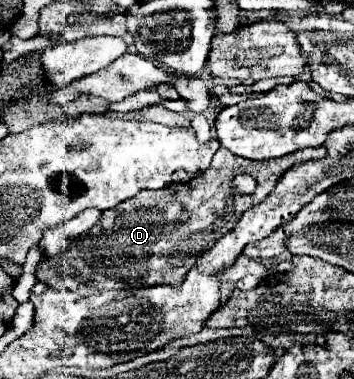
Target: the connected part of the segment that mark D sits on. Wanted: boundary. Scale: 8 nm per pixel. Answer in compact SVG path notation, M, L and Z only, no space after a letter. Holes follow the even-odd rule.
M220 147L214 153L210 167L192 177L190 183L174 183L174 191L172 185L164 189L146 189L134 199L122 201L114 209L106 209L102 219L90 231L78 235L62 255L46 255L36 267L36 277L48 287L70 289L78 295L90 295L100 289L140 289L160 283L178 287L196 263L196 257L232 231L244 211L266 199L284 171L324 157L326 149L318 147L302 149L282 159L253 161ZM240 173L248 173L256 179L258 185L252 195L242 195L232 187L232 179Z

